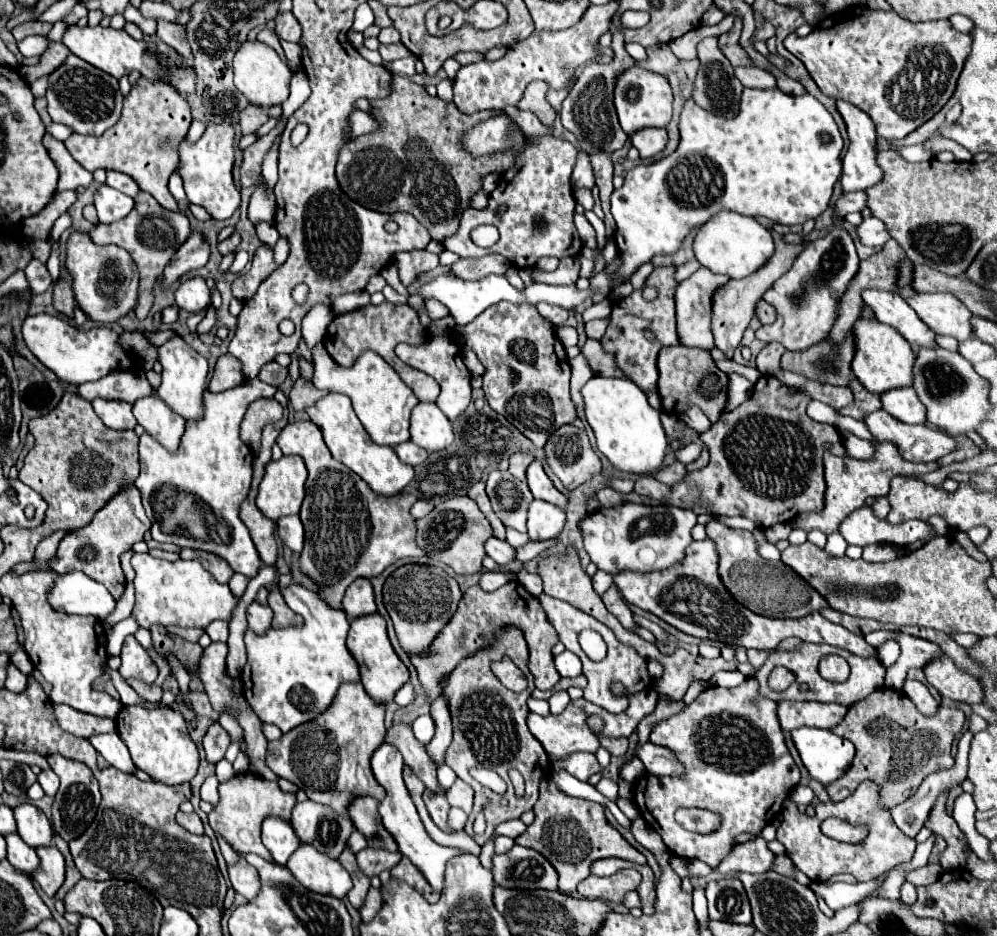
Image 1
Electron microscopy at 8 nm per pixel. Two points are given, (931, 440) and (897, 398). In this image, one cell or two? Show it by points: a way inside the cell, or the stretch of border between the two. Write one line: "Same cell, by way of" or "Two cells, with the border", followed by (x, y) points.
Two cells, with the border (882, 410), (887, 411), (896, 419), (902, 421), (902, 423), (907, 423), (910, 425), (927, 424)

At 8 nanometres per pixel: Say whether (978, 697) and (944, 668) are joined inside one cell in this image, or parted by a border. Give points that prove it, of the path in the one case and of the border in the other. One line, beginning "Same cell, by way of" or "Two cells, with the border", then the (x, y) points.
Same cell, by way of (964, 679)

